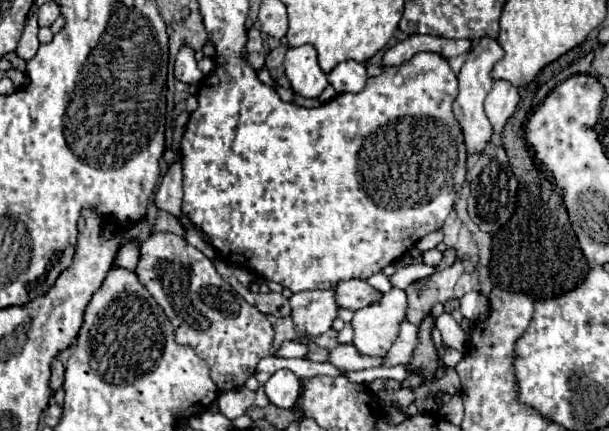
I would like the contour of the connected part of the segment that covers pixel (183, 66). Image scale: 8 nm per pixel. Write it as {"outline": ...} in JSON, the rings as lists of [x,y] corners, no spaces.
{"outline":[[[182,47],[178,57],[176,57],[176,63],[174,63],[174,77],[182,83],[194,83],[198,85],[202,81],[202,71],[198,71],[196,67],[196,59],[194,59],[194,51],[188,49],[188,47]]]}

